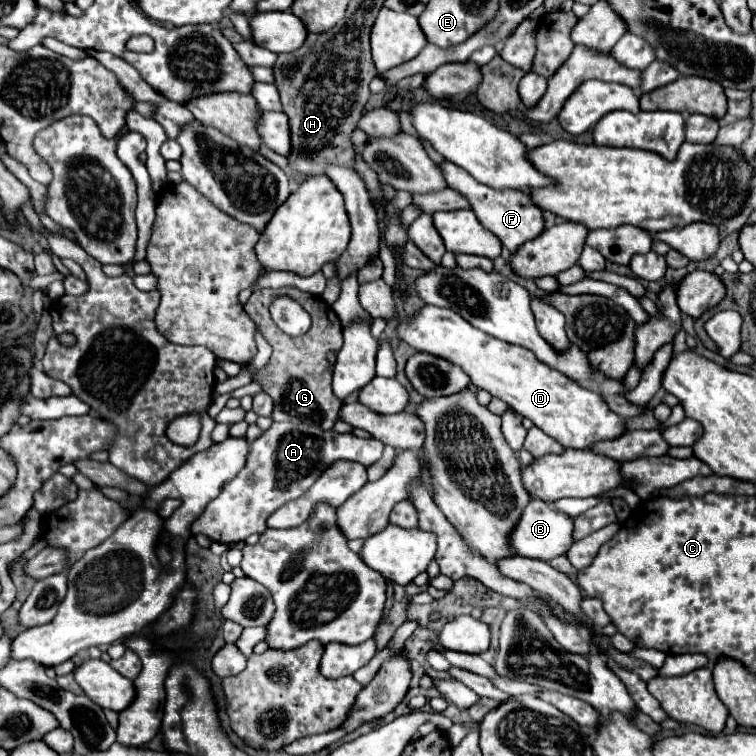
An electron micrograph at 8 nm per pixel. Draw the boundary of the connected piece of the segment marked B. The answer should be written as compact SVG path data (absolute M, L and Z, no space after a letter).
M530 499L526 509L522 511L518 523L510 531L508 545L514 551L514 555L550 561L558 555L564 555L570 549L570 545L572 545L570 531L572 529L574 529L574 525L572 525L572 519L568 515L556 511L554 507L546 507L546 503L538 503L538 499Z

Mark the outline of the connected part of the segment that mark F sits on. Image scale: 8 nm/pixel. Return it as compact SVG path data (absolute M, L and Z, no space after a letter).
M444 161L438 167L444 175L444 181L446 181L448 189L454 189L454 191L458 191L460 195L464 195L468 199L470 209L474 211L478 221L488 231L492 231L502 241L502 245L506 249L514 251L522 243L526 243L526 241L530 241L530 239L534 239L536 235L542 233L542 229L544 229L542 211L530 203L530 197L524 191L510 191L510 189L496 191L492 187L486 187L484 183L478 183L476 179L470 179L470 175L466 175L466 171L462 171L460 167L454 167L454 163Z

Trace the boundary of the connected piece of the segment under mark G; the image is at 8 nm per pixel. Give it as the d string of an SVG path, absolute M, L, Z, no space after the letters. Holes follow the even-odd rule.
M296 287L254 291L252 297L250 297L250 301L244 305L244 309L246 309L248 315L256 321L260 335L262 335L262 337L272 345L272 349L274 349L270 361L268 361L262 369L258 369L258 371L254 373L254 377L252 377L252 379L254 379L256 383L260 383L262 389L274 399L272 419L274 419L274 421L286 421L286 419L290 419L292 423L302 421L302 423L312 423L312 425L316 425L316 427L320 427L320 429L332 429L332 425L334 425L336 419L338 419L338 407L342 407L342 401L332 393L332 367L330 367L330 363L328 363L328 353L338 353L340 347L342 347L342 323L340 323L338 315L332 311L332 307L330 307L324 299L320 299L320 297L316 297L316 295L310 295L310 293L304 293L304 291L296 289ZM280 295L288 295L290 299L298 301L298 303L310 313L310 317L312 317L312 327L310 327L304 335L300 335L300 337L290 337L290 335L282 333L282 331L272 323L272 317L270 317L270 311L268 311L268 309L270 309L272 301L274 301L276 297L280 297Z

